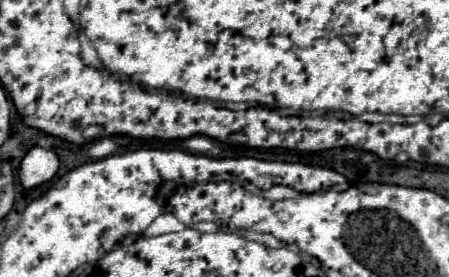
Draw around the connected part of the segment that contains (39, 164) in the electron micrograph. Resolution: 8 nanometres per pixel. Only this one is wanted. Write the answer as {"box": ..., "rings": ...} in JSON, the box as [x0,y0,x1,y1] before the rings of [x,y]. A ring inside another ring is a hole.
{"box":[18,146,60,190],"rings":[[[36,146],[24,156],[24,160],[20,164],[18,180],[24,190],[32,190],[40,184],[50,182],[56,176],[59,166],[60,160],[53,150]]]}

